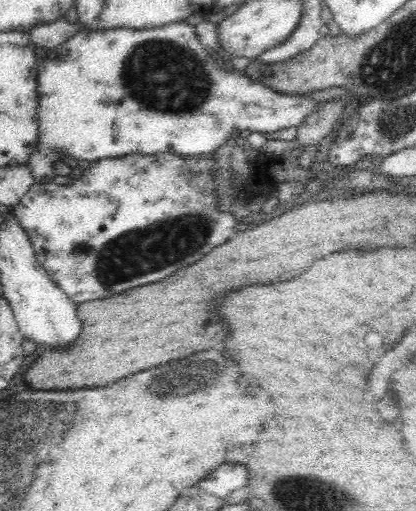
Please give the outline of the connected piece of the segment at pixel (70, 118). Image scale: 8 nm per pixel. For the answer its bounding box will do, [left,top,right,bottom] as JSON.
[27,21,320,184]

